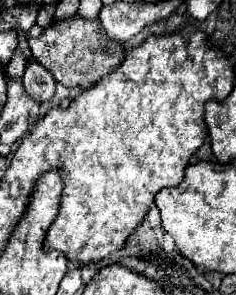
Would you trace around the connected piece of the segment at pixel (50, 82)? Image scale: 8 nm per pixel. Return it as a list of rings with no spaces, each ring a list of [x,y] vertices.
[[[35,61],[27,65],[25,75],[23,75],[23,89],[25,93],[35,99],[35,101],[47,101],[55,93],[55,79],[45,71],[45,67],[37,65]]]

